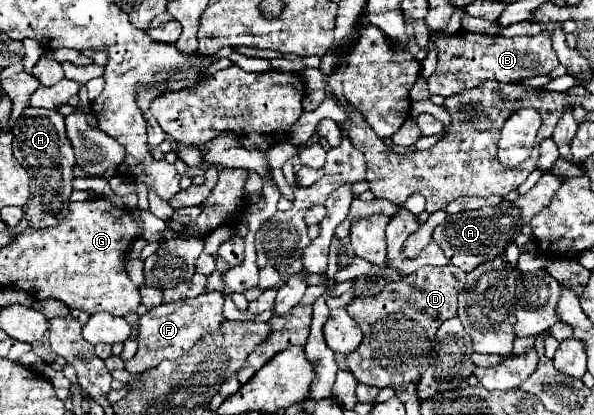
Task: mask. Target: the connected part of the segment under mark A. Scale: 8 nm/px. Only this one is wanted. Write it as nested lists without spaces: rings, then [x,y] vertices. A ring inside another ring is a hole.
[[[546,173],[526,195],[518,197],[514,203],[502,201],[496,207],[484,207],[474,211],[462,211],[458,215],[448,215],[446,221],[434,229],[434,241],[444,249],[444,255],[452,265],[470,273],[480,263],[502,255],[506,247],[514,243],[520,229],[528,225],[536,213],[540,213],[544,207],[550,205],[552,197],[556,195],[556,189],[560,189],[562,183],[564,183],[564,177]]]

